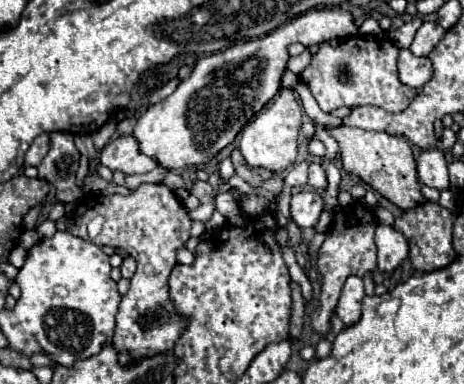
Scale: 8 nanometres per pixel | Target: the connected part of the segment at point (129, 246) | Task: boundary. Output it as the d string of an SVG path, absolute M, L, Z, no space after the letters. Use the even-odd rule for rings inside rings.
M142 183L126 195L114 193L84 197L74 211L68 231L96 245L122 249L138 263L138 269L130 279L130 289L122 297L116 315L114 347L118 351L118 363L132 365L138 359L170 351L182 335L186 321L176 315L168 297L168 275L176 265L176 249L184 247L184 241L190 239L190 217L172 189L164 183ZM94 219L100 221L100 233L90 239L88 223Z

